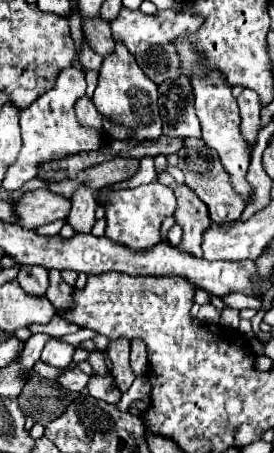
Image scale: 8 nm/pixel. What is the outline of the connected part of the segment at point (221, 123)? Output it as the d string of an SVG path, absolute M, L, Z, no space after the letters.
M210 75L210 77L206 77L206 81L202 81L198 77L190 77L190 81L194 83L194 101L196 101L194 105L196 105L196 115L200 119L200 125L202 125L202 139L210 149L216 149L216 153L220 155L222 167L230 175L230 183L232 183L234 191L238 195L242 195L242 199L246 199L246 203L250 203L254 199L254 187L246 179L246 173L248 173L252 149L240 131L242 117L238 111L238 103L232 97L230 87L226 87L226 83L222 83L220 75Z

